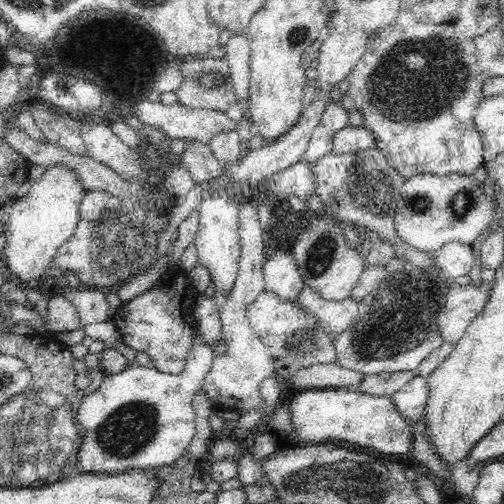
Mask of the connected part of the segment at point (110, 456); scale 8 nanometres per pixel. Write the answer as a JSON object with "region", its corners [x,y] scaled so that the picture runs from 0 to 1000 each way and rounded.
{"region":[[[391,659],[365,734],[357,742],[321,746],[310,730],[278,726],[268,712],[270,698],[242,675],[226,687],[226,694],[234,694],[254,712],[254,726],[234,742],[208,742],[194,774],[171,784],[159,796],[149,827],[159,849],[165,851],[165,871],[157,883],[155,909],[149,909],[149,937],[242,940],[242,935],[266,933],[266,929],[270,933],[333,929],[361,901],[369,901],[385,869],[389,819],[383,808],[383,786],[401,772],[403,750],[419,732],[429,702]]]}

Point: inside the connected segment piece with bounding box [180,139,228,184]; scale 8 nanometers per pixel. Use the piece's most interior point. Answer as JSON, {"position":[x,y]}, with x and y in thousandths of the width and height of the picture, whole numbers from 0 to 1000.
{"position":[393,317]}

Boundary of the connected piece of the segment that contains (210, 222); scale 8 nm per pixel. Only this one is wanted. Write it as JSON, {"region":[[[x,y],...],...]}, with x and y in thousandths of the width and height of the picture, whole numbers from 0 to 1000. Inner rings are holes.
{"region":[[[411,395],[397,403],[397,448],[389,460],[389,498],[397,530],[417,540],[427,575],[448,589],[464,569],[476,534],[478,474],[474,468],[476,401],[458,395]]]}

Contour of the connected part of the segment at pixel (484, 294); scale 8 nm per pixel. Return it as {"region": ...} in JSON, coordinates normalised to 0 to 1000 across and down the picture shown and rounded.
{"region":[[[895,562],[885,583],[877,589],[873,621],[867,627],[865,641],[869,655],[875,659],[877,673],[885,683],[905,683],[911,671],[925,659],[929,645],[960,615],[964,599],[972,591],[972,575],[966,571],[950,571],[940,562],[915,567]]]}

